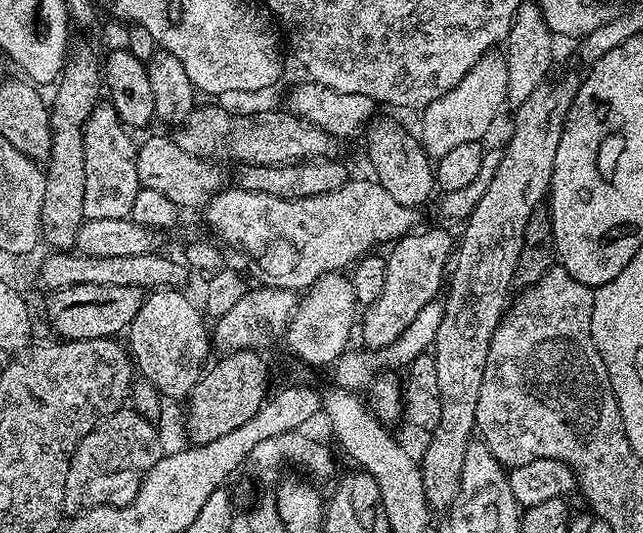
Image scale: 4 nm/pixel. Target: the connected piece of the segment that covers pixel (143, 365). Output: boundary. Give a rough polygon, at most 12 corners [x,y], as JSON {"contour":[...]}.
{"contour":[[180,290],[149,291],[126,330],[135,371],[187,397],[209,325]]}

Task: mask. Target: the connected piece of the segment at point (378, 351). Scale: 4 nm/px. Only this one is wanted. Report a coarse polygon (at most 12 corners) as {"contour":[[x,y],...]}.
{"contour":[[431,300],[392,343],[348,348],[333,383],[367,389],[385,370],[407,368],[436,341],[444,303]]}

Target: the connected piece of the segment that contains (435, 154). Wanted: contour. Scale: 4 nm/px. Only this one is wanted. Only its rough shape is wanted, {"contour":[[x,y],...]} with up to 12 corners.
{"contour":[[487,52],[422,109],[418,137],[439,158],[483,141],[507,99],[504,57]]}

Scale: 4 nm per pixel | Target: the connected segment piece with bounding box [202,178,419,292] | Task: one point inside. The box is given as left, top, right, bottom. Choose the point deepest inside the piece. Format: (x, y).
(293, 243)

